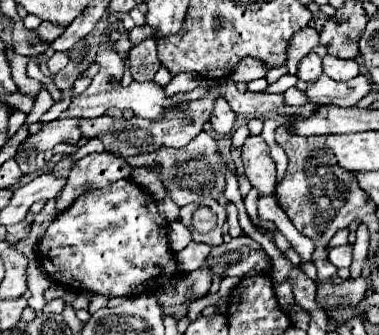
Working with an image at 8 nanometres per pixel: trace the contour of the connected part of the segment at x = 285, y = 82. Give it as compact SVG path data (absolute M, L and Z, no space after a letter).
M286 73L281 78L279 78L276 82L269 85L265 93L284 93L287 89L296 86L297 84L297 76Z

